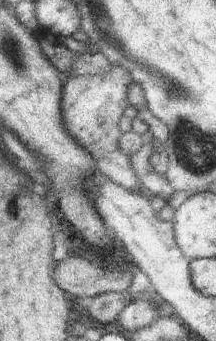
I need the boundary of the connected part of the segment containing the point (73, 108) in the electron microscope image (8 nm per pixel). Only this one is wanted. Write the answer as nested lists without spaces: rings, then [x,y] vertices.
[[[113,65],[107,73],[93,75],[70,76],[63,86],[61,97],[61,121],[65,131],[93,157],[96,172],[105,175],[113,183],[121,185],[131,193],[145,192],[142,187],[131,158],[126,156],[118,146],[122,131],[119,128],[119,119],[127,107],[127,85],[130,83],[129,73]]]

